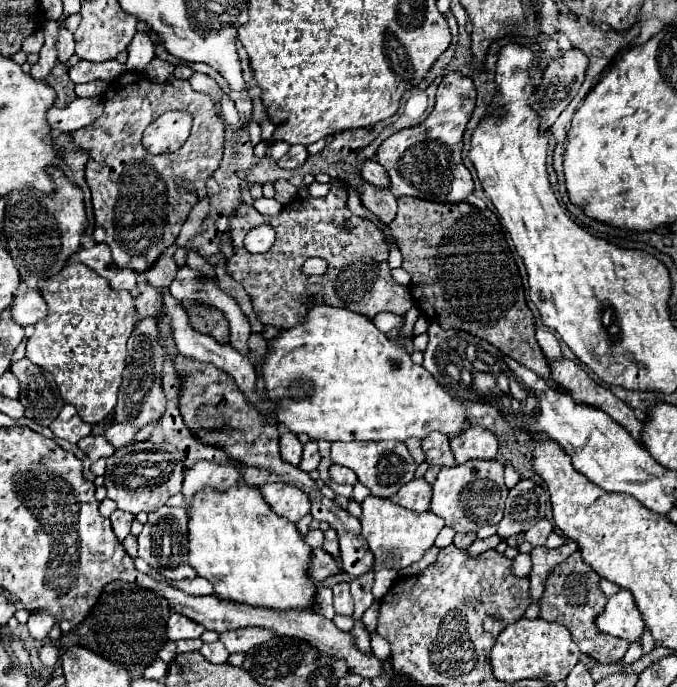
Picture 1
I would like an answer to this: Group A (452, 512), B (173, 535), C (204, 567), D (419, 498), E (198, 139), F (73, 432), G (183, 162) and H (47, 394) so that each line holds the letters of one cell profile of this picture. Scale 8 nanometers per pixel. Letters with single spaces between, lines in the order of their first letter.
A
B
C
D
E G
F
H

